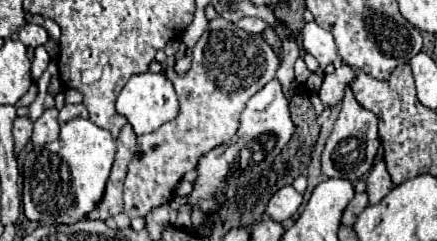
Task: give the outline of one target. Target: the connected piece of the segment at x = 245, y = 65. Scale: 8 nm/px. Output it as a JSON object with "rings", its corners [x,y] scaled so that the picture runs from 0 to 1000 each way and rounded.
{"rings":[[[497,71],[497,79],[478,87],[460,162],[442,195],[437,286],[423,311],[410,311],[396,278],[378,286],[378,311],[396,344],[396,369],[410,402],[410,477],[396,502],[387,502],[382,519],[368,519],[355,552],[336,552],[336,560],[314,568],[314,618],[309,618],[309,643],[295,676],[291,743],[286,743],[286,793],[281,793],[286,884],[295,900],[323,900],[323,892],[336,892],[350,859],[387,842],[400,817],[396,784],[419,743],[419,726],[428,710],[446,701],[455,660],[469,635],[478,635],[492,610],[519,593],[542,552],[547,485],[551,485],[565,419],[588,378],[597,378],[606,361],[606,344],[629,328],[634,286],[638,286],[638,237],[611,187],[602,145],[565,137],[561,120],[542,112],[538,95],[529,95],[510,71]]]}

